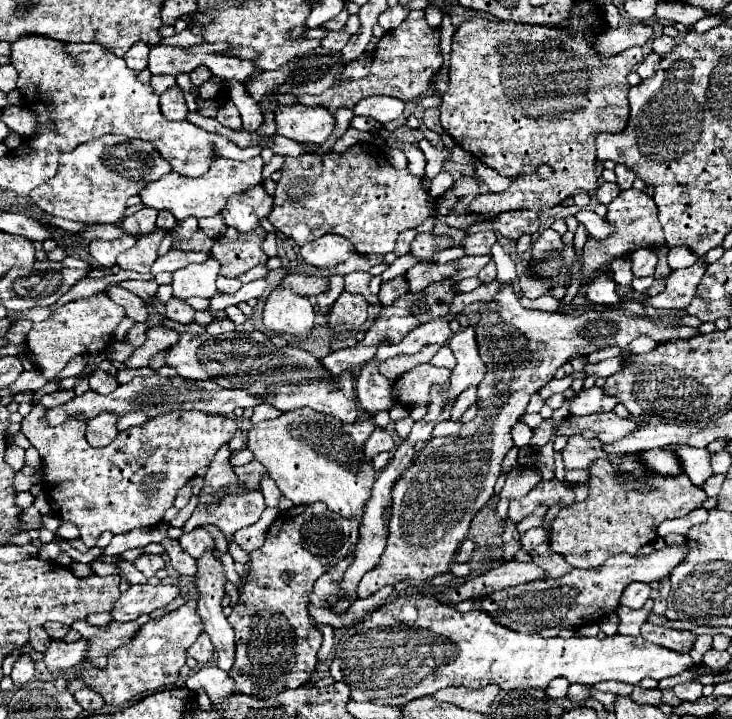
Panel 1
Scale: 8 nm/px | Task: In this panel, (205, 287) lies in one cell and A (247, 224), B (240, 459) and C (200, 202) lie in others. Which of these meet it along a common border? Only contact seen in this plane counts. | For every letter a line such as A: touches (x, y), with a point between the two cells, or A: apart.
A: apart
B: apart
C: apart

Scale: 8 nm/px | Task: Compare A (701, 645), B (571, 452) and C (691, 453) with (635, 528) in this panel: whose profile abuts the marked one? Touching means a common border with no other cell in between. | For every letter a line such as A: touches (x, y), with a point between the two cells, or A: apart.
A: apart
B: touches (607, 461)
C: touches (692, 481)

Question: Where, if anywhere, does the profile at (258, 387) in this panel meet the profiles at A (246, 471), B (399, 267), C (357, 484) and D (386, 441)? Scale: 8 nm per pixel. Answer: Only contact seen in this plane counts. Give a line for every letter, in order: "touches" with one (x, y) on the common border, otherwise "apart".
A: apart
B: apart
C: touches (321, 413)
D: apart

